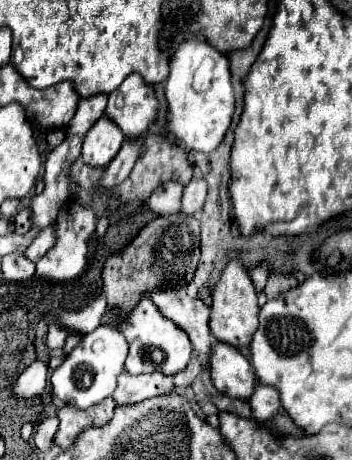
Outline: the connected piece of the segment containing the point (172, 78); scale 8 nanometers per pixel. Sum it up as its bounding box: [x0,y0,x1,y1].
[165,37,235,153]

